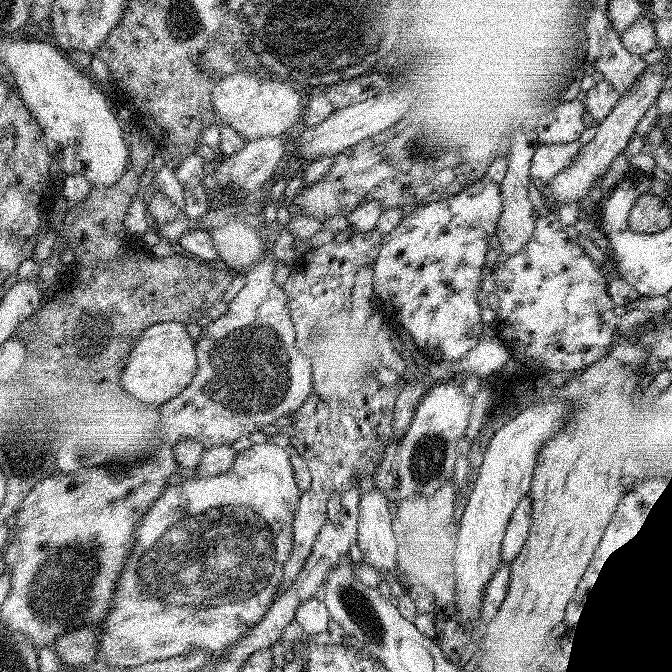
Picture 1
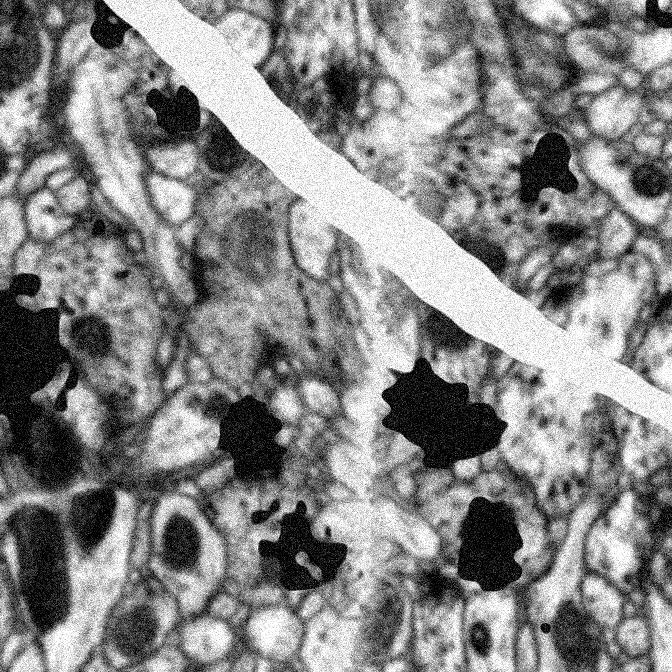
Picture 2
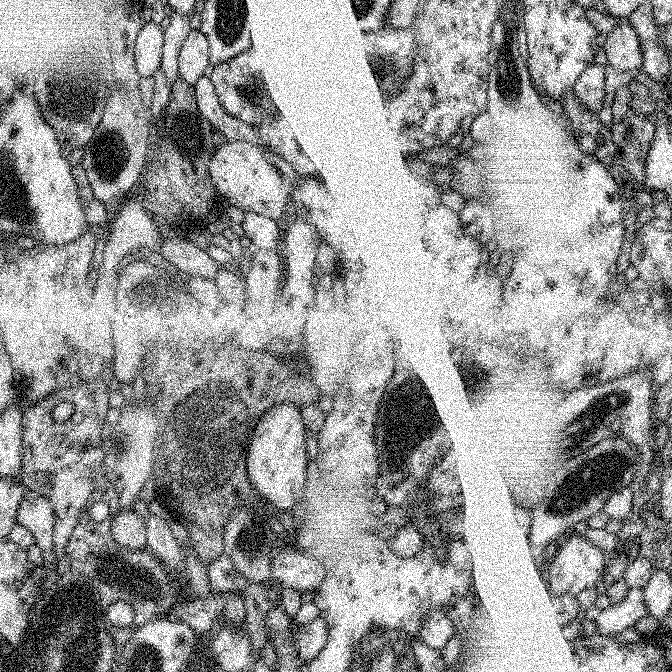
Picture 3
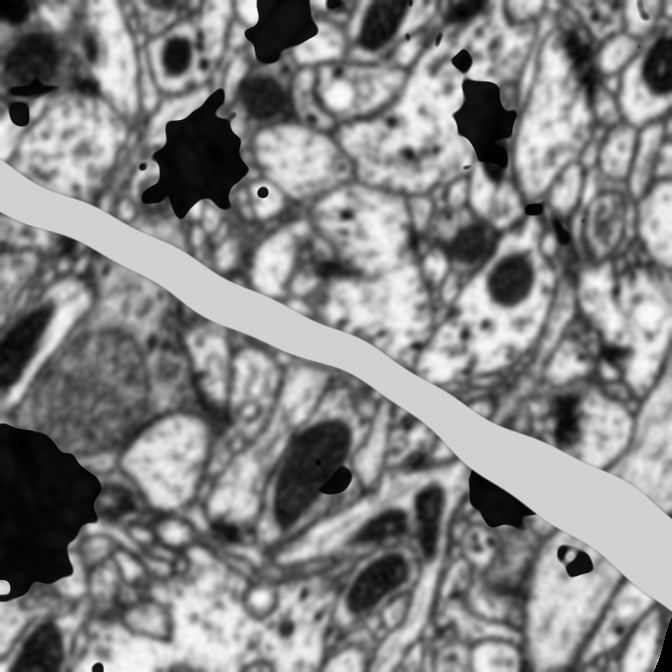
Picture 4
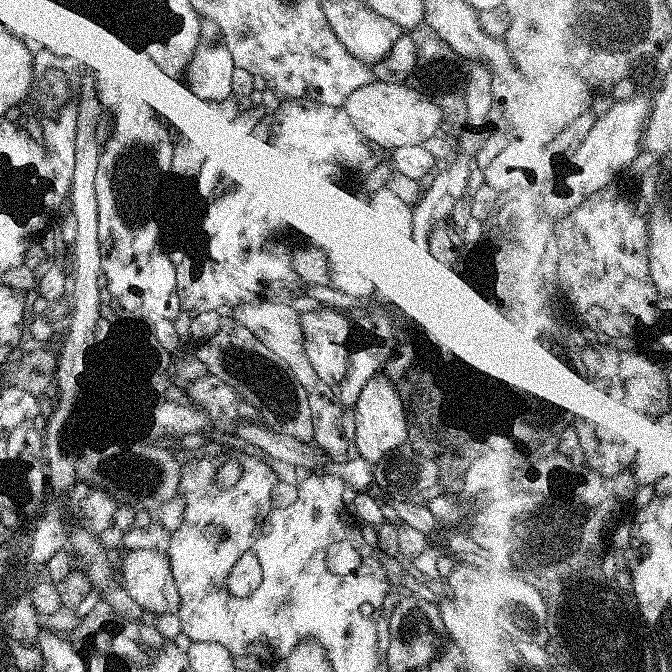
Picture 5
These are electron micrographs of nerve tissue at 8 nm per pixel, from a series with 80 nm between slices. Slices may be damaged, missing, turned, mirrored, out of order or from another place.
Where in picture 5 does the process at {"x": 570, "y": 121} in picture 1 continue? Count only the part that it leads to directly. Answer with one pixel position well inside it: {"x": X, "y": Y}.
{"x": 137, "y": 223}

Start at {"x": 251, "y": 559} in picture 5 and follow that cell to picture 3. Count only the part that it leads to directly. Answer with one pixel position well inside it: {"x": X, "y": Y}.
{"x": 436, "y": 631}

